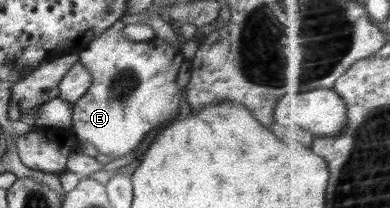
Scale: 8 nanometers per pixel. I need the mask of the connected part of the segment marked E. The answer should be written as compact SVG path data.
M114 22L112 26L98 34L94 39L87 41L87 46L78 51L79 61L92 75L90 87L84 95L72 106L72 119L69 131L79 140L79 144L88 141L94 145L99 153L108 155L112 159L122 159L132 153L144 135L158 125L165 125L168 119L176 117L180 99L184 99L183 89L178 89L176 79L180 65L185 58L181 49L166 43L163 39L154 36L146 41L136 42L128 36L122 35L121 24Z

